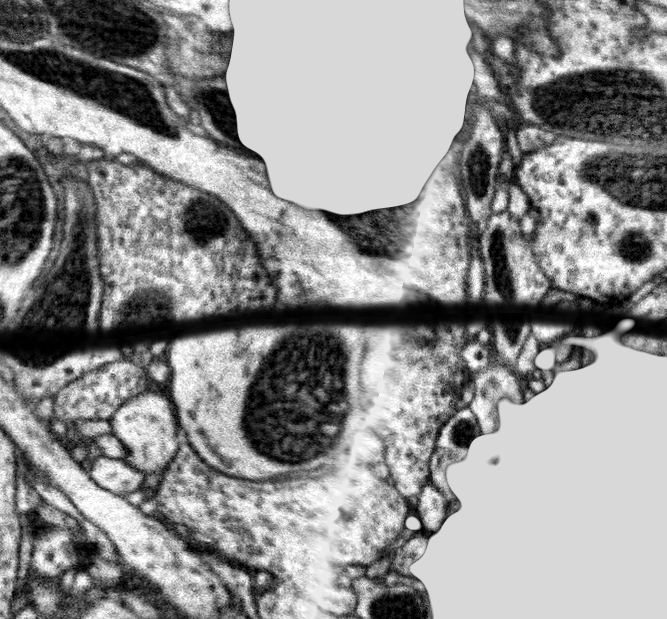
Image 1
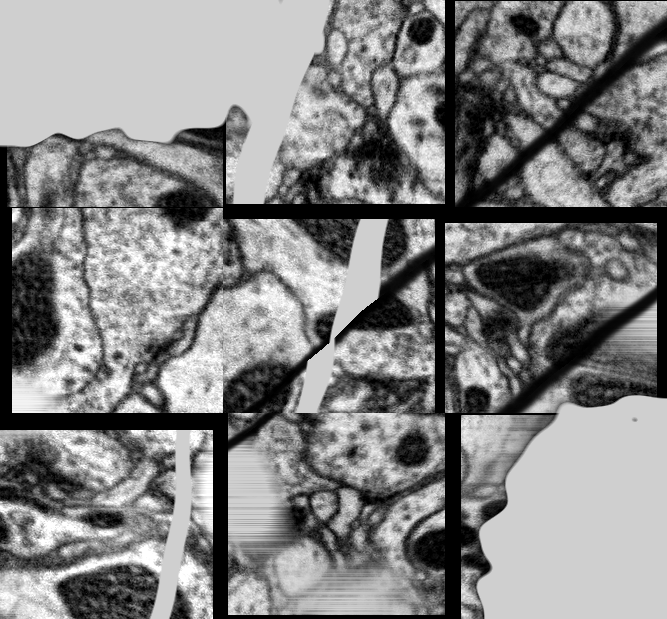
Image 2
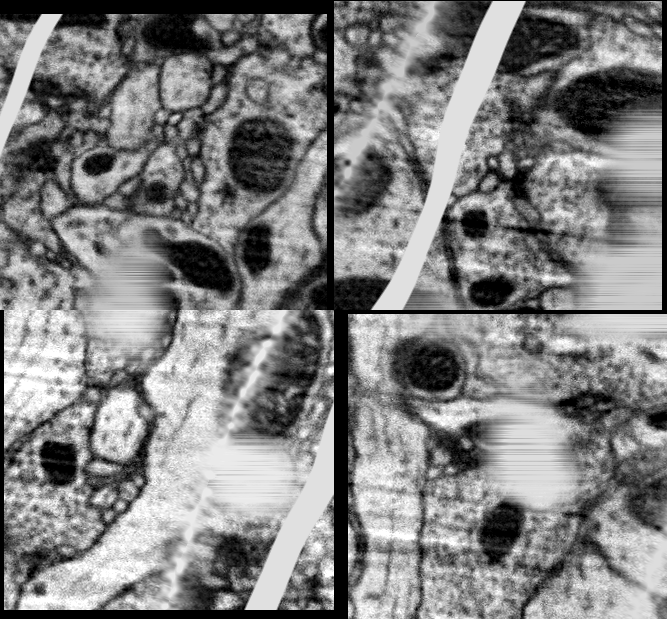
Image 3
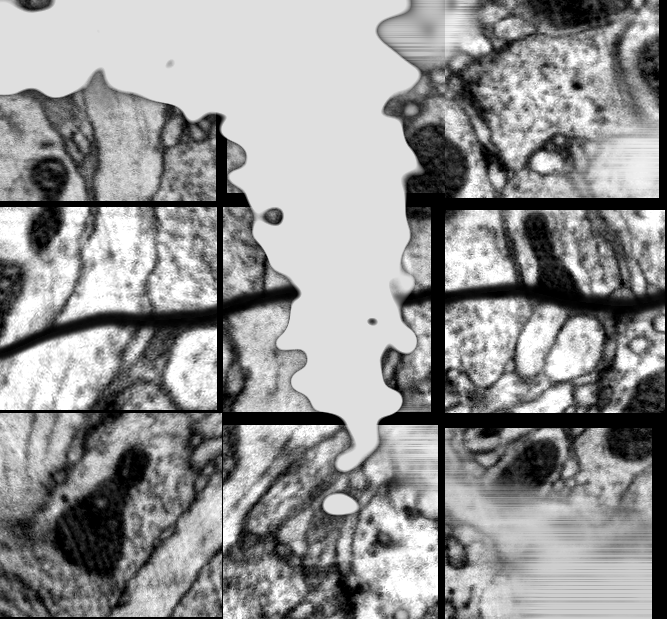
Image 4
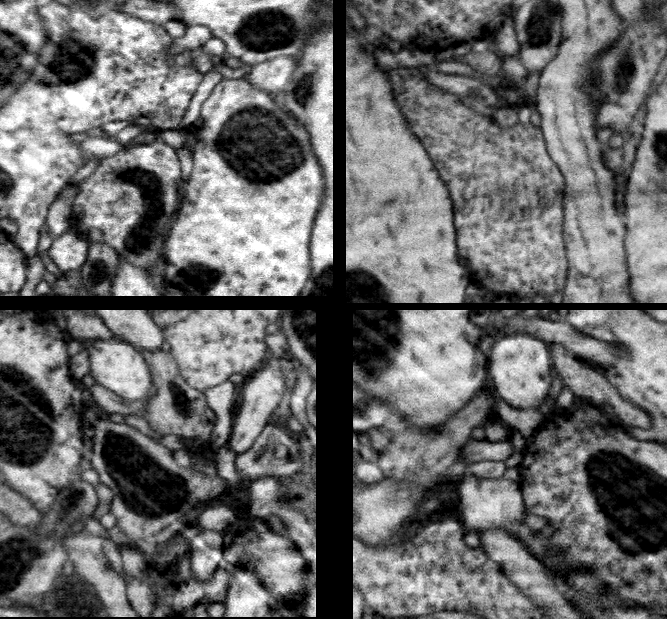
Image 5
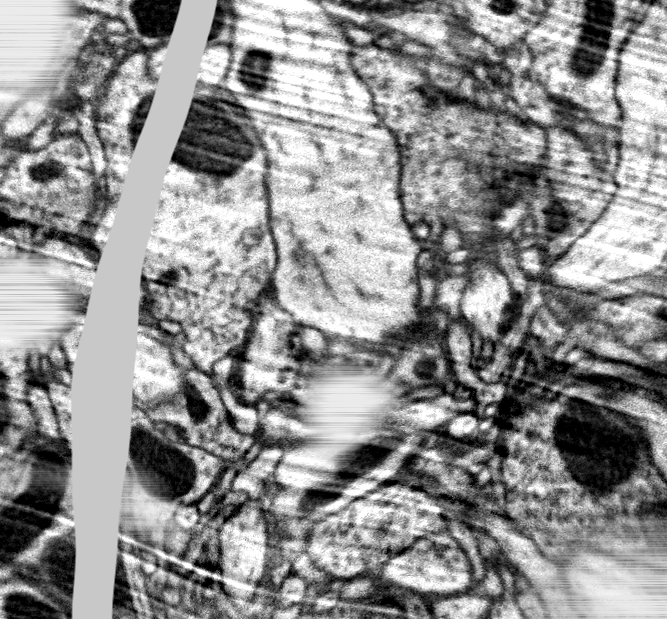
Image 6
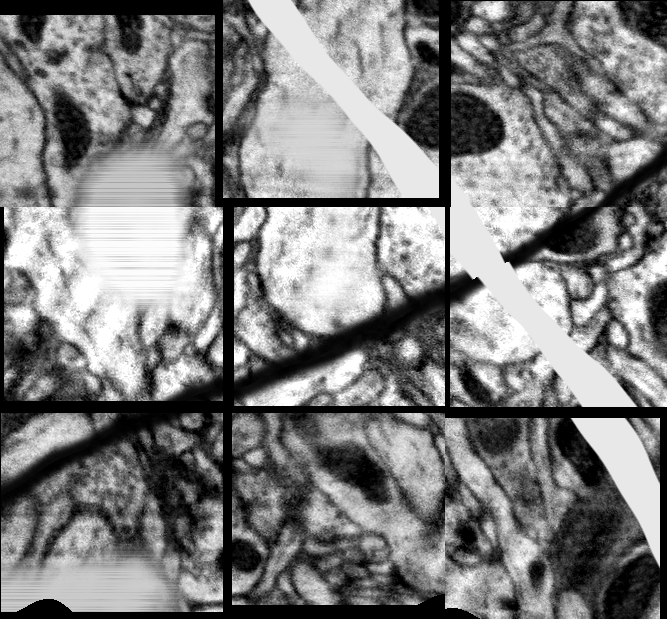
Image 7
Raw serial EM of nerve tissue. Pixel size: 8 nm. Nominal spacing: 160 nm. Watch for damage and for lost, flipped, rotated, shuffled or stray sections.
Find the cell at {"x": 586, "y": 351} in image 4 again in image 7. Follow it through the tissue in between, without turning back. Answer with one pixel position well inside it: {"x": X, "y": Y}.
{"x": 502, "y": 320}

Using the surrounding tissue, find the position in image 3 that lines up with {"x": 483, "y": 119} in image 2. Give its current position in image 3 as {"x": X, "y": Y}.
{"x": 18, "y": 548}

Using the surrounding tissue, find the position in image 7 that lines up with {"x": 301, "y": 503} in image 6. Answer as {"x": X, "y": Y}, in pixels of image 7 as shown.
{"x": 359, "y": 461}

